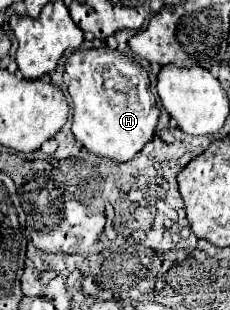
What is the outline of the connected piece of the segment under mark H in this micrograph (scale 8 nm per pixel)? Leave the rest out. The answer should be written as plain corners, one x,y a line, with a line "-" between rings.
108,47
74,51
66,59
66,79
68,79
68,93
74,103
72,133
90,153
112,159
116,163
126,163
138,151
142,151
142,147
154,137
160,111
156,107
156,97
150,91
148,71
134,57
128,57
120,51
112,51

